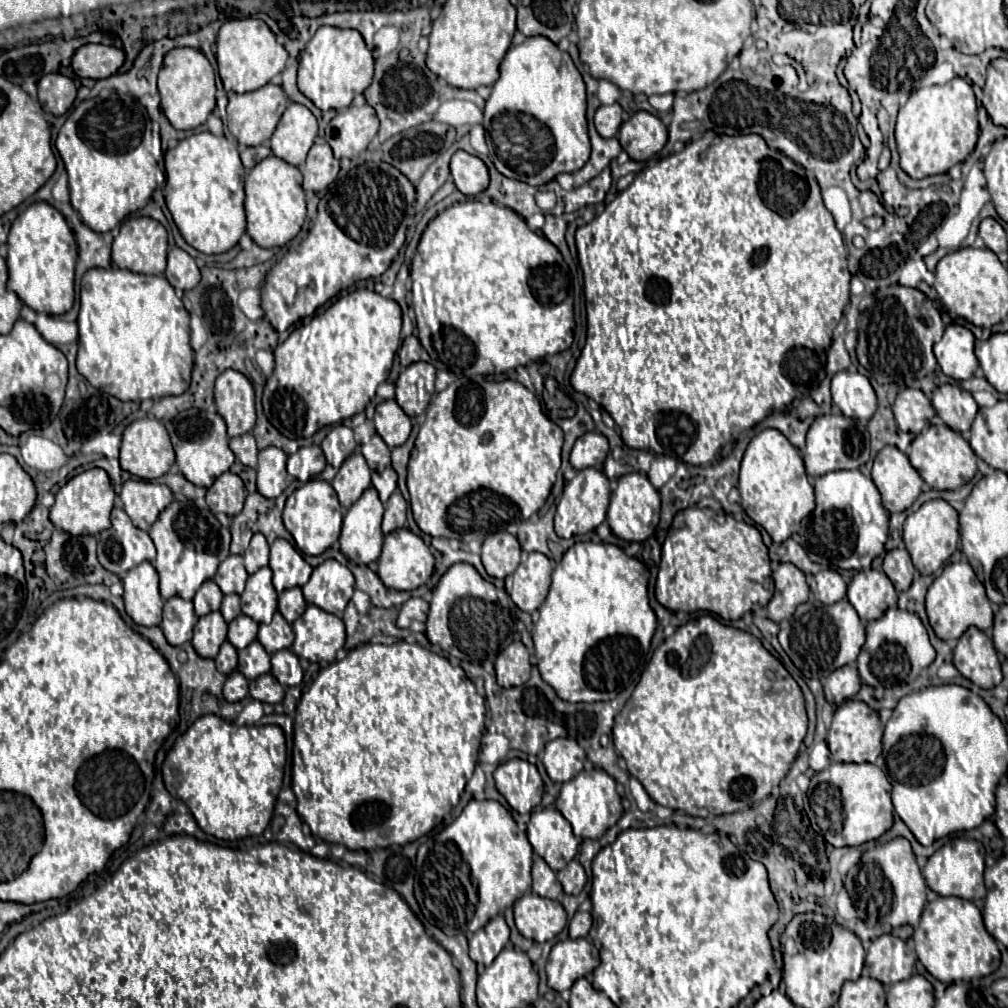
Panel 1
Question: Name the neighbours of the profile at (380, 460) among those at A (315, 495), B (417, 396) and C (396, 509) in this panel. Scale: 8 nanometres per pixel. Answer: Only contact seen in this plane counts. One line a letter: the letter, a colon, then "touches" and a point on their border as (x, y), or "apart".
A: apart
B: apart
C: apart

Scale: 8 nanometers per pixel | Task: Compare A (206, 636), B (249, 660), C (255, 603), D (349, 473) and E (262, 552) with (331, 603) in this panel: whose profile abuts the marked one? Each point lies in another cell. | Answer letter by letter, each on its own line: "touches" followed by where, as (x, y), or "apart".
A: apart
B: apart
C: apart
D: apart
E: apart

